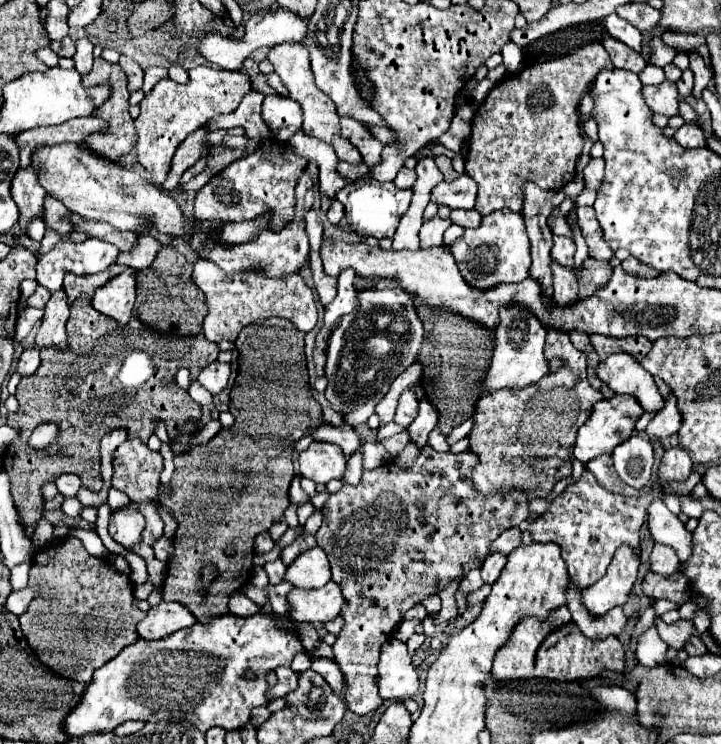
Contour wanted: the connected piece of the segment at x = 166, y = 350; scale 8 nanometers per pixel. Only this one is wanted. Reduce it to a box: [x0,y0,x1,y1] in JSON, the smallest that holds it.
[3,297,219,537]

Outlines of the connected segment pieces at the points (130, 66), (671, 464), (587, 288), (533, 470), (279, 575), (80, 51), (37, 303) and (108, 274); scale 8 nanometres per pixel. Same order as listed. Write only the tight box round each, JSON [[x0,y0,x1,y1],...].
[[119,55,143,91],[529,447,693,587],[579,257,611,297],[469,331,603,497],[263,558,287,588],[73,39,93,75],[29,285,51,309],[63,267,123,303]]

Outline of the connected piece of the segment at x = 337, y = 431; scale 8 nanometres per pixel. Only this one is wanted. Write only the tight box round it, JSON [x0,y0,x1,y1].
[309,423,359,457]

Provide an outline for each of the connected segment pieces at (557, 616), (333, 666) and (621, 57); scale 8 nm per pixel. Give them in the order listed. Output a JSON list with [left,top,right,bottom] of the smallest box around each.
[[491,607,567,681],[311,657,345,695],[601,35,647,73]]

